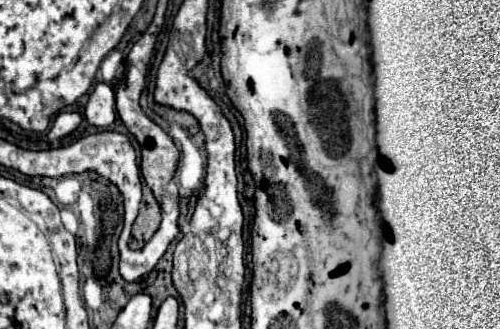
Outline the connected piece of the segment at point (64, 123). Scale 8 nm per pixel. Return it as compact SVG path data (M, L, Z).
M61 112L61 114L55 118L51 130L47 132L47 138L49 138L49 140L65 138L65 136L73 134L75 130L79 130L81 122L83 122L83 114L79 114L79 112Z

